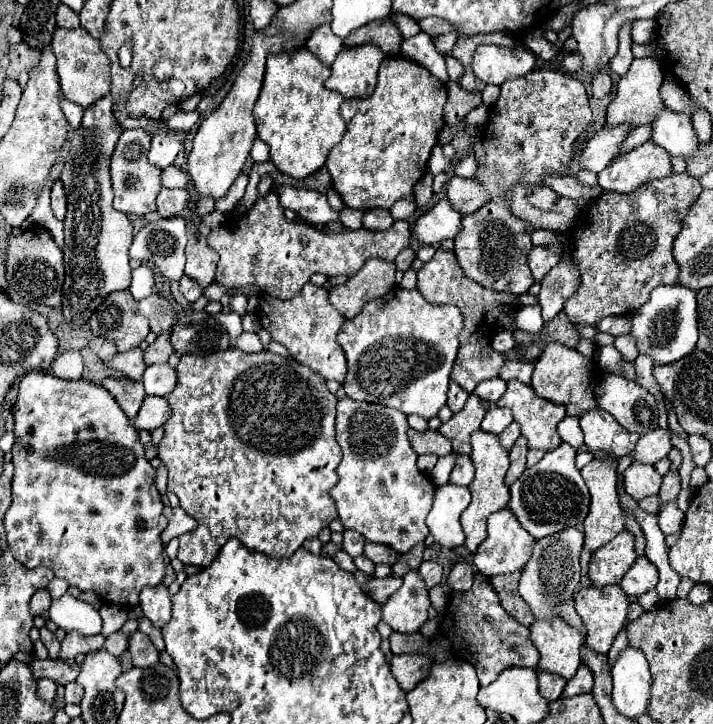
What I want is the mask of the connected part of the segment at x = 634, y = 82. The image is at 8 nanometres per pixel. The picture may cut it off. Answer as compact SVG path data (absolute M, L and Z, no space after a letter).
M642 57L642 59L634 59L628 73L620 79L618 83L618 93L614 97L614 101L608 105L608 125L618 125L618 123L632 123L632 125L644 125L644 123L652 123L656 113L660 113L664 109L664 101L660 97L660 85L664 81L664 73L662 73L662 65L656 57Z

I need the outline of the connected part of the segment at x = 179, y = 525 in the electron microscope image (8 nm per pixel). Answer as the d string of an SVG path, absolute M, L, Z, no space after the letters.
M166 507L164 509L166 517L168 517L168 527L162 531L162 543L166 545L170 539L174 537L180 537L182 533L188 533L196 527L196 521L184 511L184 509L172 509L172 507Z

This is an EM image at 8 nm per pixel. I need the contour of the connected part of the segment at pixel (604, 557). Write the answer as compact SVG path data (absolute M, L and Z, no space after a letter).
M622 531L610 543L592 553L588 571L592 585L616 585L634 561L634 535L630 531Z

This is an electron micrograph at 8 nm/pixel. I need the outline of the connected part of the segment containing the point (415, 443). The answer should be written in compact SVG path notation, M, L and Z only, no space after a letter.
M408 429L408 439L410 439L410 443L412 443L412 447L418 455L434 453L434 455L442 457L442 455L448 455L452 451L450 441L444 435L440 435L438 431L432 431L432 429L426 429L426 431Z

